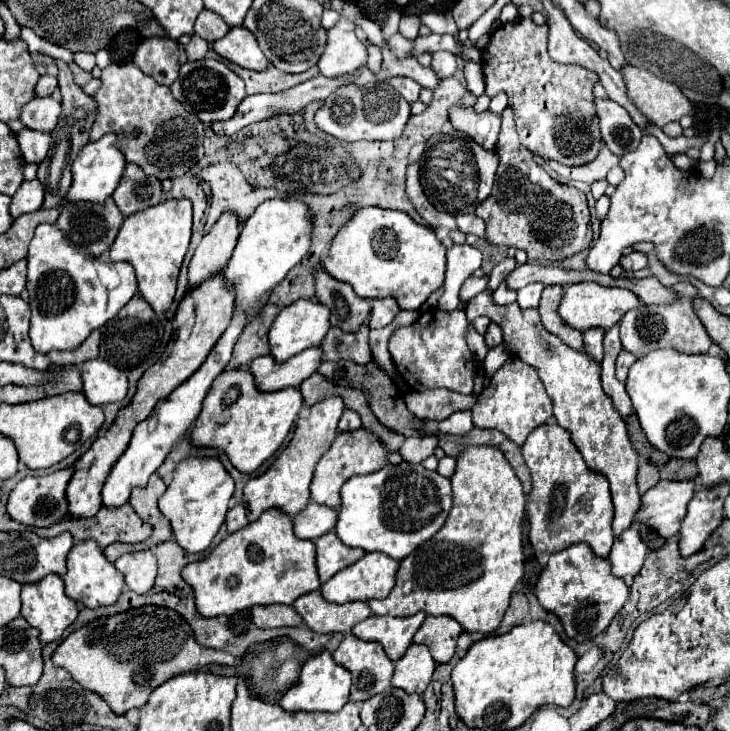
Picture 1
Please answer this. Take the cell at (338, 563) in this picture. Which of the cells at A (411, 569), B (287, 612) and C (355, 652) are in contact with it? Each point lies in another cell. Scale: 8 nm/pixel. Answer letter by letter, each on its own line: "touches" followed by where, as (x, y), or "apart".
A: apart
B: apart
C: apart

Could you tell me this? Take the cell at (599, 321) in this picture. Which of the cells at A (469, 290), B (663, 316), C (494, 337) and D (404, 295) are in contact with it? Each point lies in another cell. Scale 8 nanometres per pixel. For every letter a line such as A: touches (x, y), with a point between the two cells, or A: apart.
A: apart
B: touches (626, 312)
C: apart
D: apart

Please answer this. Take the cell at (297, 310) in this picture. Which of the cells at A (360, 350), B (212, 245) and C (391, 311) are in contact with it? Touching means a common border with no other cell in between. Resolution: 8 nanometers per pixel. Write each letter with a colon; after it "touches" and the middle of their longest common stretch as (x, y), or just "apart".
A: touches (324, 336)
B: apart
C: apart

